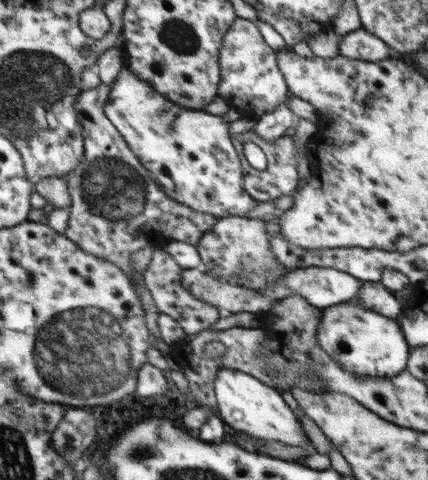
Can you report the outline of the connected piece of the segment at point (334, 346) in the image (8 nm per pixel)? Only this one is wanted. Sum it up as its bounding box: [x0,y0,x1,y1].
[317,301,410,377]

